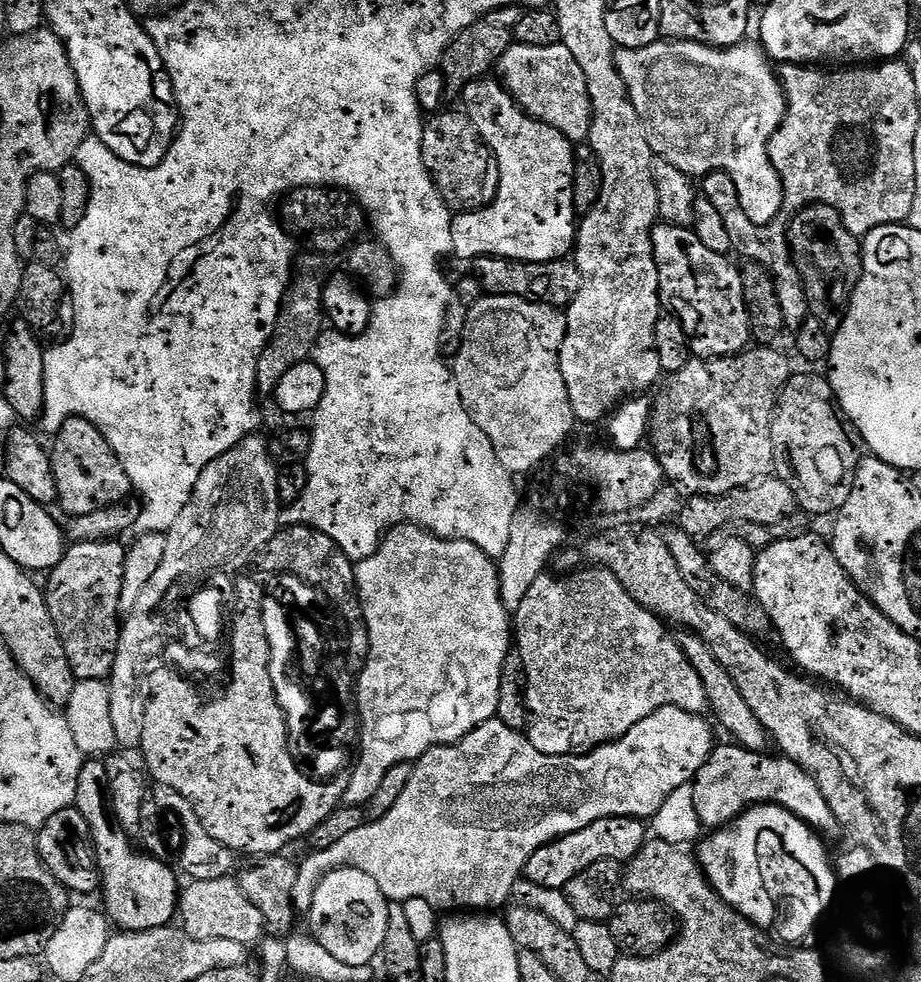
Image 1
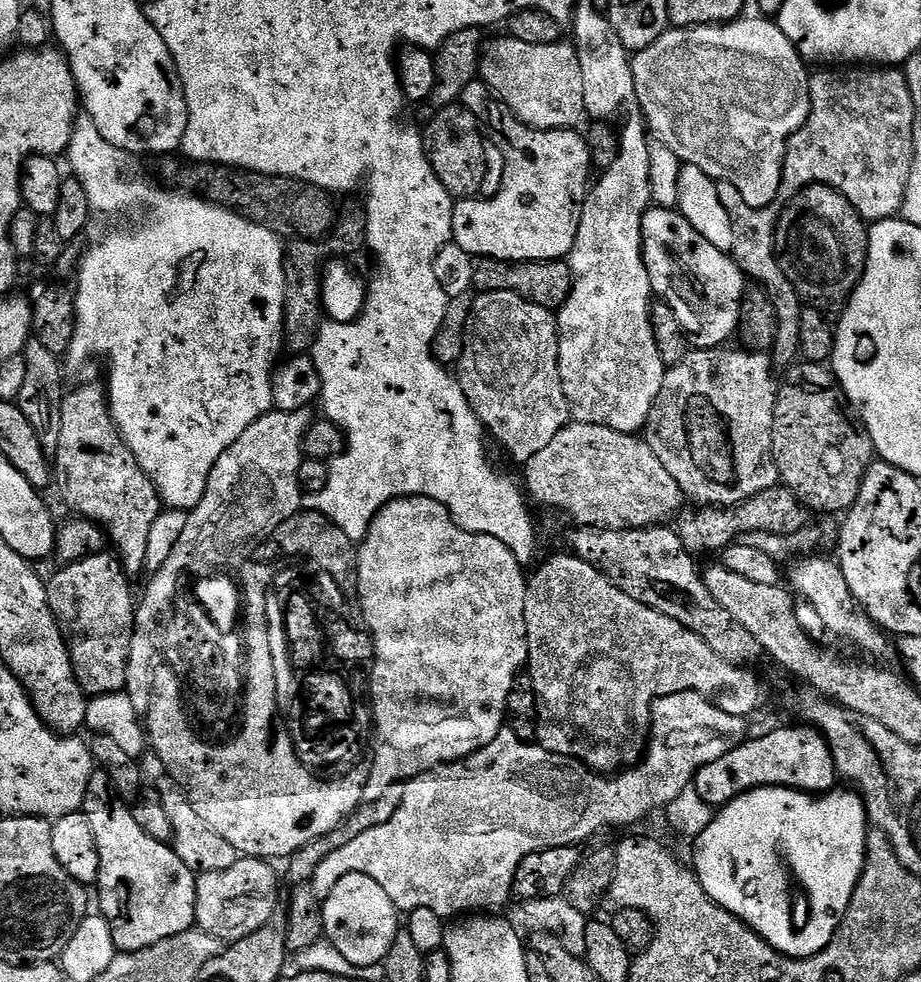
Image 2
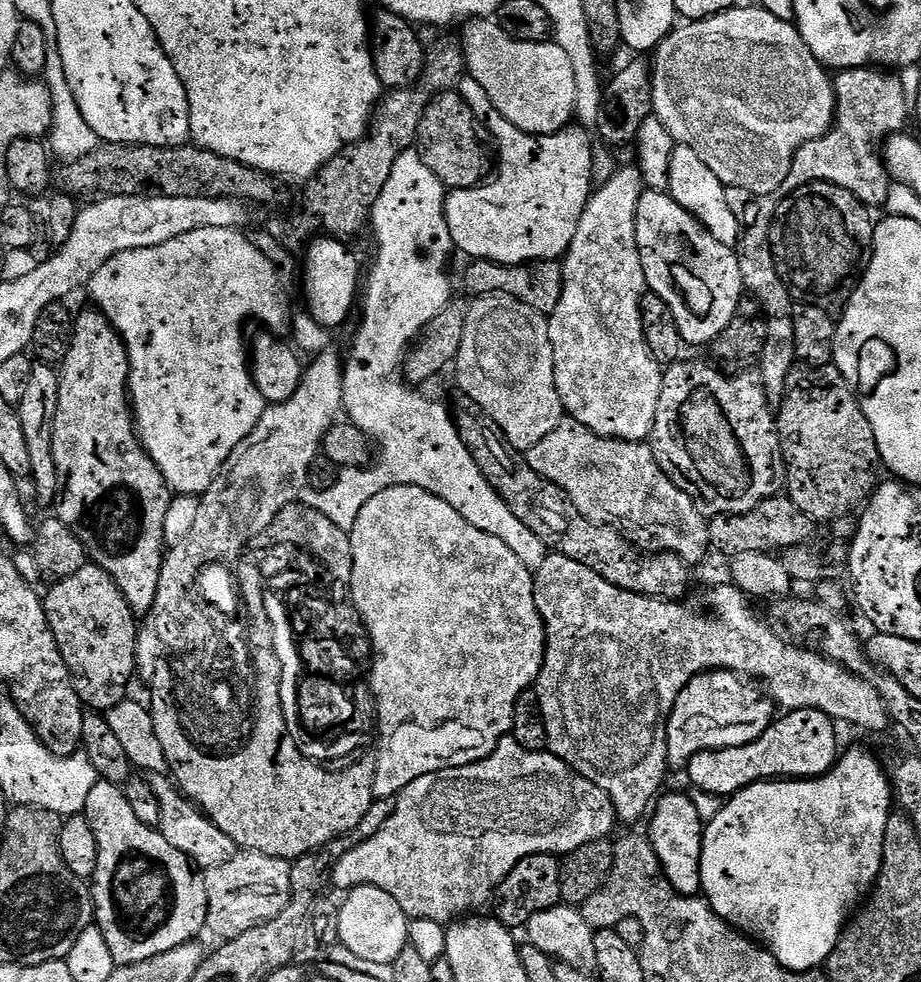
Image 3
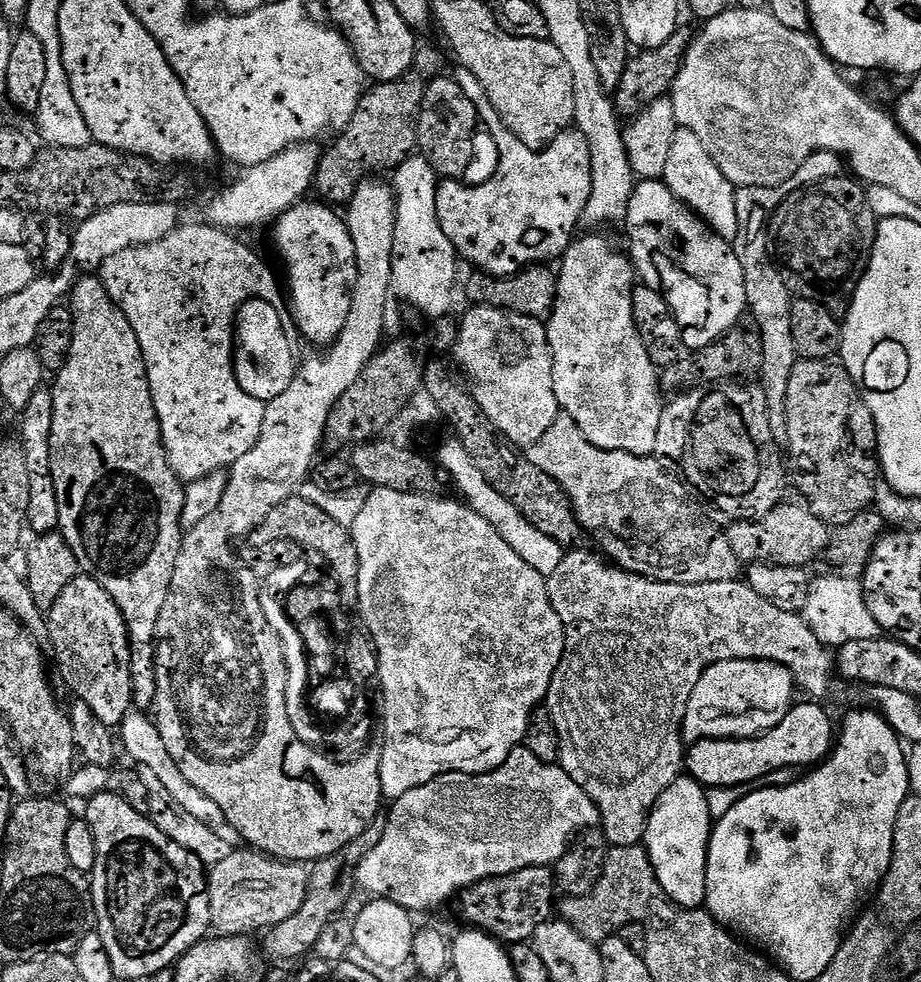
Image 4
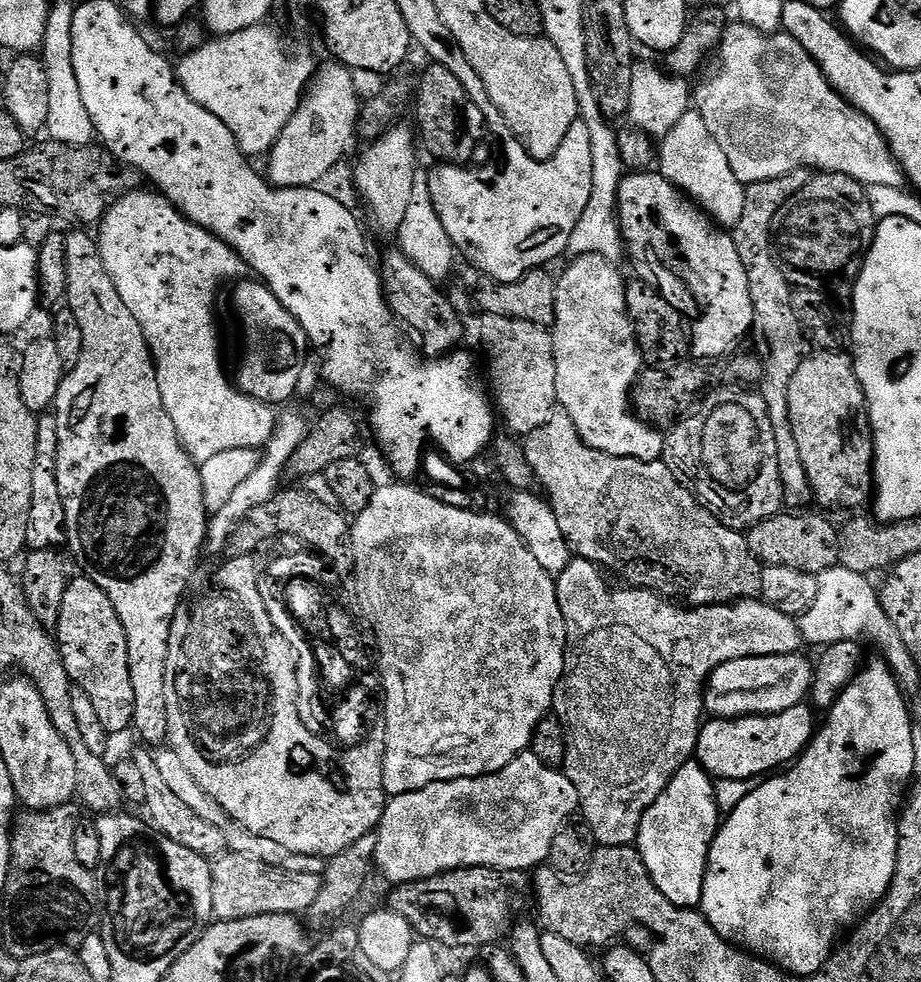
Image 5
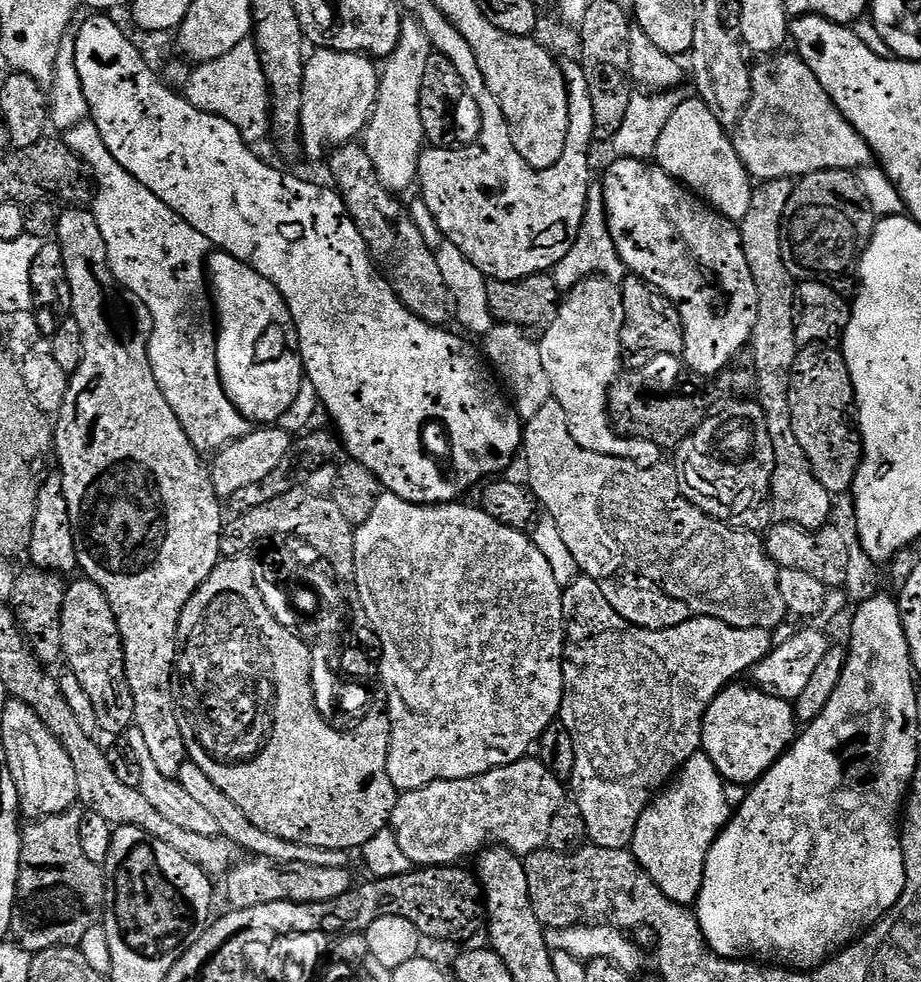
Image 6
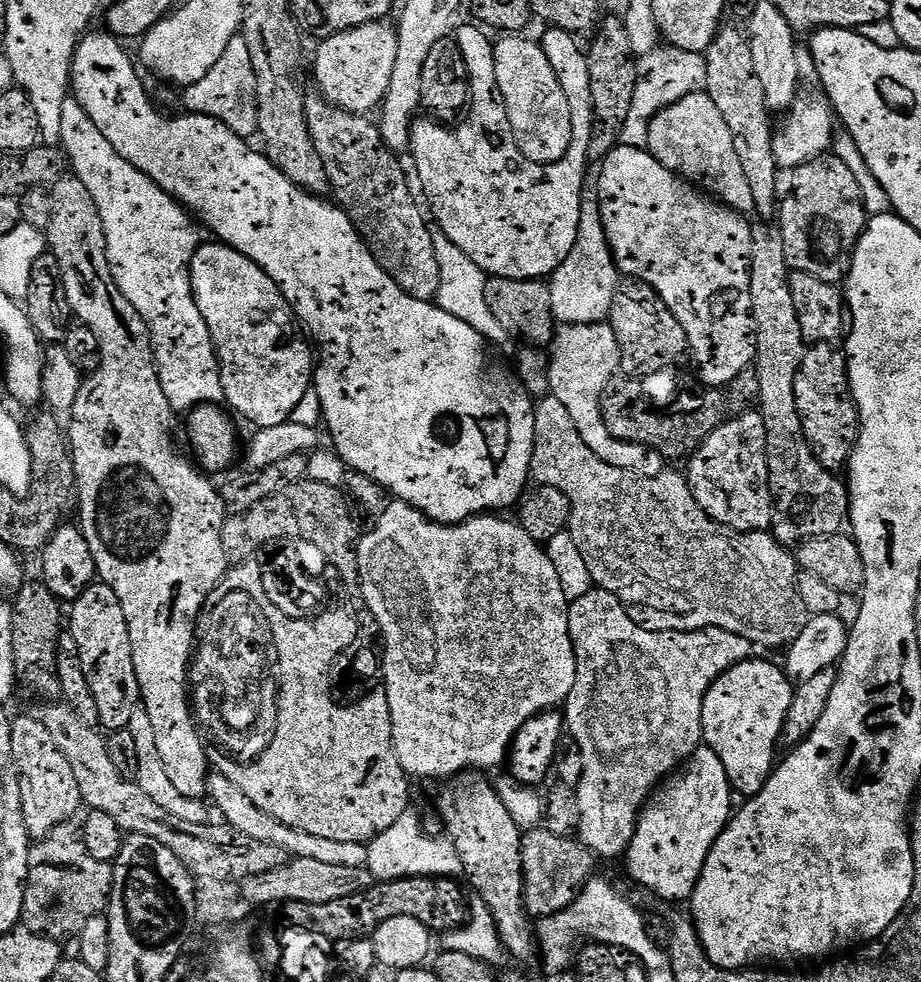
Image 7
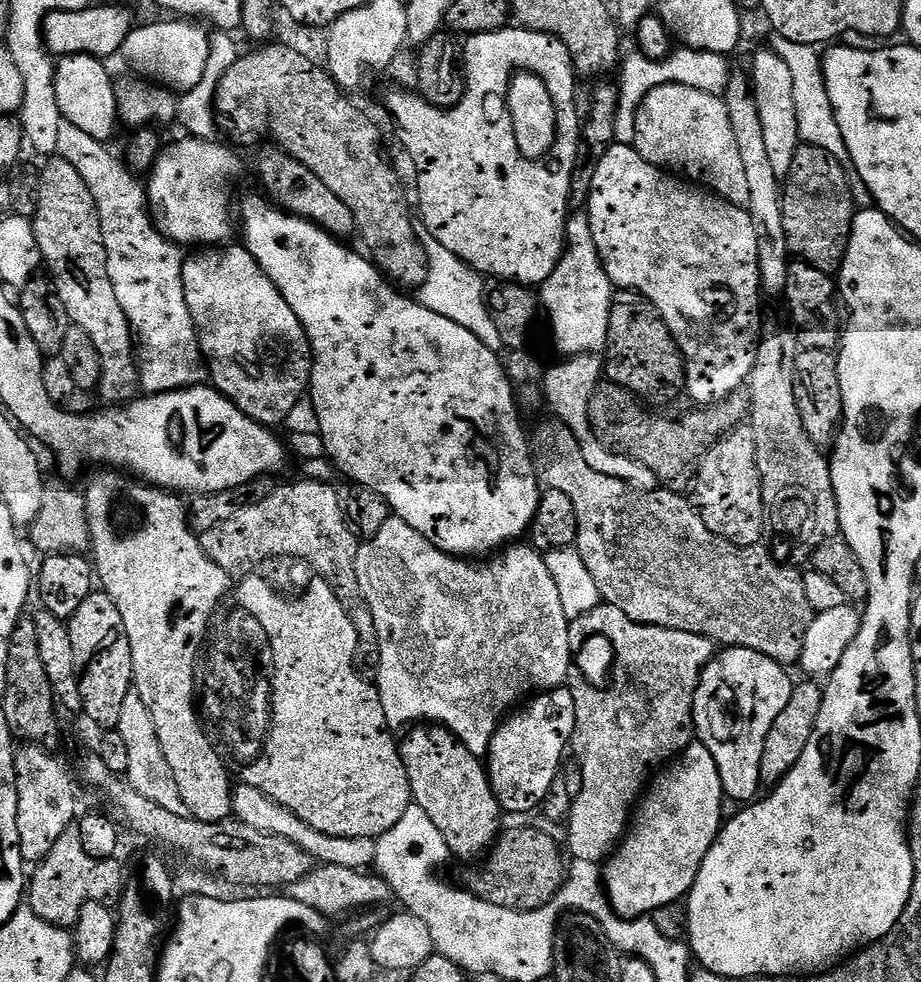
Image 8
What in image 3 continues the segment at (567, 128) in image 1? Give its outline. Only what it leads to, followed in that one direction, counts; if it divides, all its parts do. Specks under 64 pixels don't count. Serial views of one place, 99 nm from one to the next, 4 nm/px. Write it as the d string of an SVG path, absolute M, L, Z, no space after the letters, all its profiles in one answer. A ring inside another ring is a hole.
M473 18L463 25L464 62L467 75L473 76L490 94L490 102L518 130L528 132L532 136L549 136L569 127L576 115L576 91L574 90L574 66L570 66L570 58L566 58L566 50L555 42L539 44L538 42L522 42L515 40L506 30L502 30L499 22L492 18Z

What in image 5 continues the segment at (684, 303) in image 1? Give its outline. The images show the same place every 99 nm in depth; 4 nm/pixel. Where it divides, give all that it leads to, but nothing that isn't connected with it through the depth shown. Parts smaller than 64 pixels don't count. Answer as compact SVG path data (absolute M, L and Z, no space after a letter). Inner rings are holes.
M656 170L629 171L620 183L616 206L627 255L631 257L639 252L652 252L657 266L673 272L696 299L696 304L700 307L700 317L697 318L696 325L691 325L690 328L691 351L695 355L697 352L698 355L705 356L708 362L729 355L739 345L736 343L748 331L753 331L756 319L750 298L750 282L746 278L746 266L742 266L742 258L738 258L738 246L731 235L699 207L696 201L688 199Z

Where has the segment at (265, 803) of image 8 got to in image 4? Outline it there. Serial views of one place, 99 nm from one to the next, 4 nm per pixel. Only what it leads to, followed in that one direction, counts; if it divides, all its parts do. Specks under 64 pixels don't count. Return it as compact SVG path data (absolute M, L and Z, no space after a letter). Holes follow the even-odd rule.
M147 711L129 712L118 729L118 740L123 751L124 748L128 751L129 758L134 762L133 765L147 766L162 781L162 786L166 786L166 790L170 790L174 802L178 802L178 806L182 806L182 810L194 814L194 818L198 818L198 822L206 822L206 826L210 826L210 830L219 832L222 836L231 837L233 835L232 826L222 814L218 802L214 802L214 798L202 794L202 790L198 790L198 786L190 786L190 782L186 780L186 774L182 774L182 770L178 768L178 762L174 762L174 758L170 756L170 750L166 750L165 744L162 743L162 734L158 734L155 719Z

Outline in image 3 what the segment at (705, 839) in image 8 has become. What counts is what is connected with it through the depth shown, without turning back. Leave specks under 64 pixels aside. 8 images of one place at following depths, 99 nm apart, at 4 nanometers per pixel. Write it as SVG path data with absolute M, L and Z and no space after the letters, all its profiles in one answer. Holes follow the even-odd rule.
M672 792L661 795L655 801L650 812L652 825L646 829L646 835L652 841L654 854L658 854L658 862L674 890L683 896L694 896L701 891L700 863L702 862L702 842L706 823L699 816L698 809L691 795Z

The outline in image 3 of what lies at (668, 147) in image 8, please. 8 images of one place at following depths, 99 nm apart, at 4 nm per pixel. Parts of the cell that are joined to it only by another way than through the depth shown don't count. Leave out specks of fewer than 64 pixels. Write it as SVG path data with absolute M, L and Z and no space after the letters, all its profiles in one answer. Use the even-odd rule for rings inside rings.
M676 144L673 156L670 158L669 186L667 191L676 199L678 206L682 206L700 223L722 246L735 248L740 240L740 227L734 210L730 210L730 202L726 198L726 185L698 158L698 154L690 146Z

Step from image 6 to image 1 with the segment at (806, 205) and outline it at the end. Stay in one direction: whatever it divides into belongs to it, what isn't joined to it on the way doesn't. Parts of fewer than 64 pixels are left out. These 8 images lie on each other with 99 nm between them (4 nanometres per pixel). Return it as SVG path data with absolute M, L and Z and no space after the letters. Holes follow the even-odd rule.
M810 204L792 217L786 243L790 258L798 266L808 287L808 302L813 317L820 320L843 320L864 269L861 241L847 229L840 212L828 204Z

